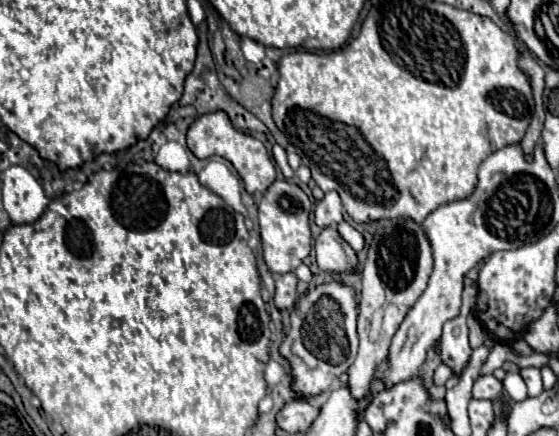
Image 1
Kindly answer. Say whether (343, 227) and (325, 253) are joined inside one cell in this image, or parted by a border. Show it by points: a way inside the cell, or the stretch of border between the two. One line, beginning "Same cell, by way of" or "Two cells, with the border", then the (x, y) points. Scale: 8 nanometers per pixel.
Two cells, with the border (335, 227), (335, 229), (340, 233), (340, 236), (357, 253)

